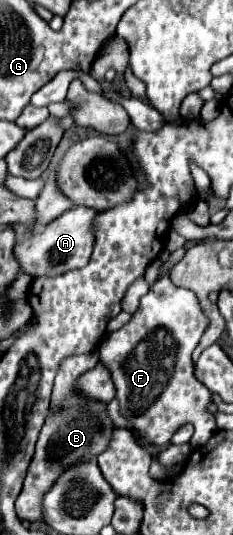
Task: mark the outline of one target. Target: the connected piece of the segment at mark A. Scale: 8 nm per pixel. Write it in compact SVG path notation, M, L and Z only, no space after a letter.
M72 207L70 211L60 215L56 221L48 223L48 227L40 235L28 237L22 243L18 243L16 245L16 259L22 267L22 271L32 277L40 277L40 275L54 277L54 275L66 273L70 269L84 267L90 261L94 241L96 241L94 233L92 233L96 217L98 217L96 209Z

